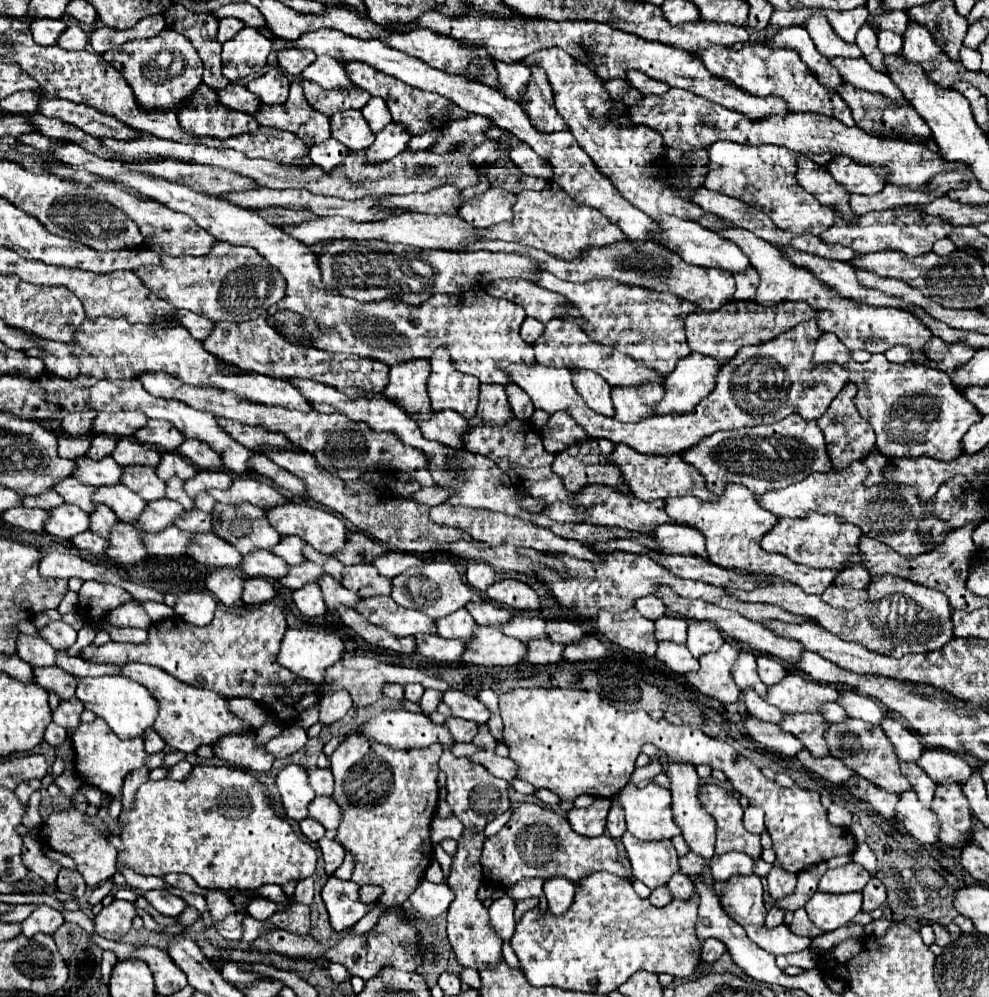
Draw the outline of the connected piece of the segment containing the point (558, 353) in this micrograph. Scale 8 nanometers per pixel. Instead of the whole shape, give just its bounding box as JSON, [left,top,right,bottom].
[534,319,666,387]

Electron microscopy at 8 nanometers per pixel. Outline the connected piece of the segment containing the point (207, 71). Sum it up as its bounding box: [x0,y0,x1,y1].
[164,5,230,89]

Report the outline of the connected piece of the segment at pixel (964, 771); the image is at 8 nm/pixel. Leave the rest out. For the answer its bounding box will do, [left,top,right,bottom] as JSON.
[918,749,972,783]

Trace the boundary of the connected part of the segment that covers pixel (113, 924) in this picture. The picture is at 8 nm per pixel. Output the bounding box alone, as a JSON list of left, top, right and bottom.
[94,899,136,941]

